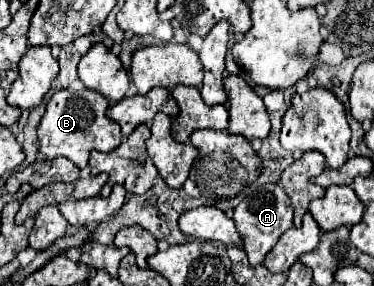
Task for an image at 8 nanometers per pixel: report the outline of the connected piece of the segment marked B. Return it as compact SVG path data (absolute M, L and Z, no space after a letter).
M61 89L51 95L45 115L41 117L41 123L37 127L39 137L39 151L45 155L45 159L55 157L67 157L77 167L85 167L89 161L91 151L113 151L121 143L121 127L107 119L105 111L109 107L109 101L91 89Z

